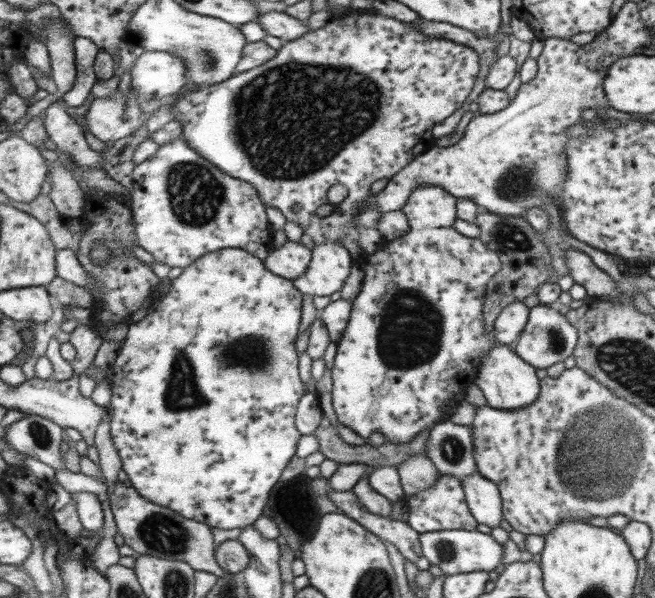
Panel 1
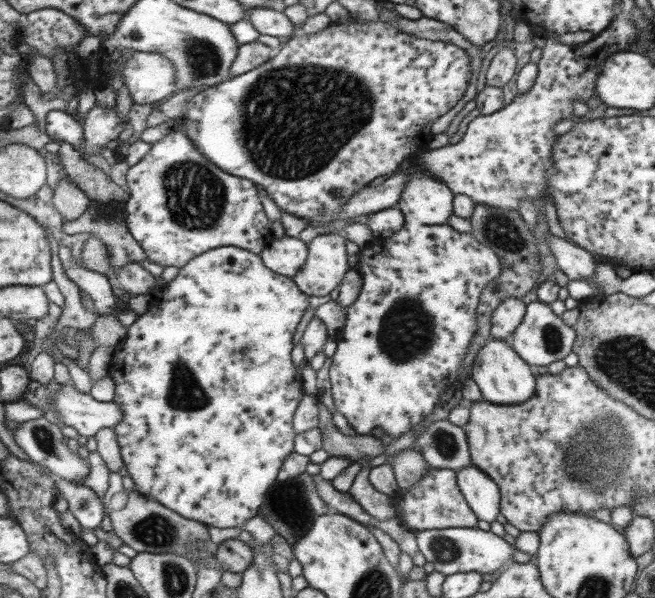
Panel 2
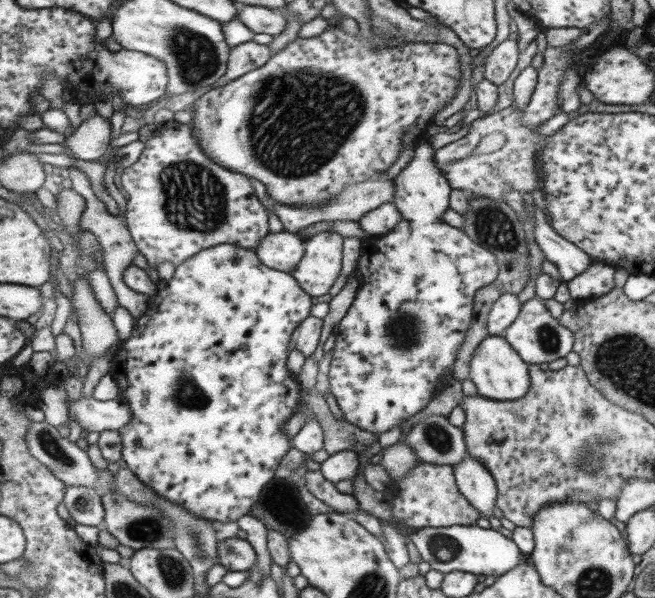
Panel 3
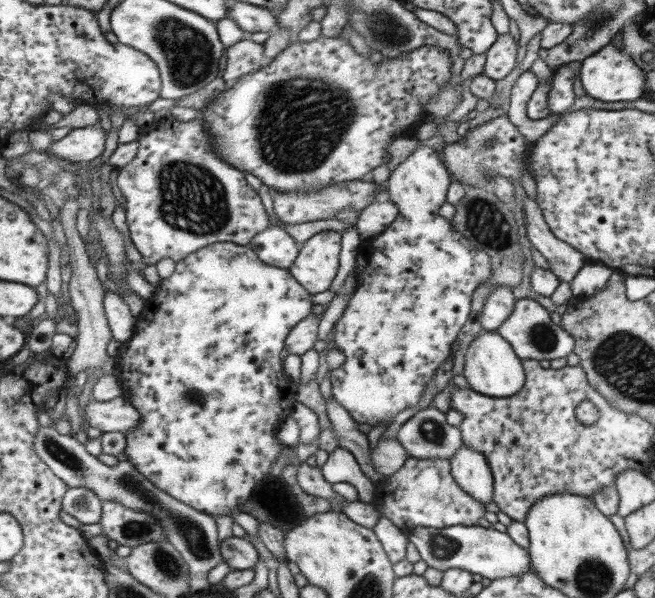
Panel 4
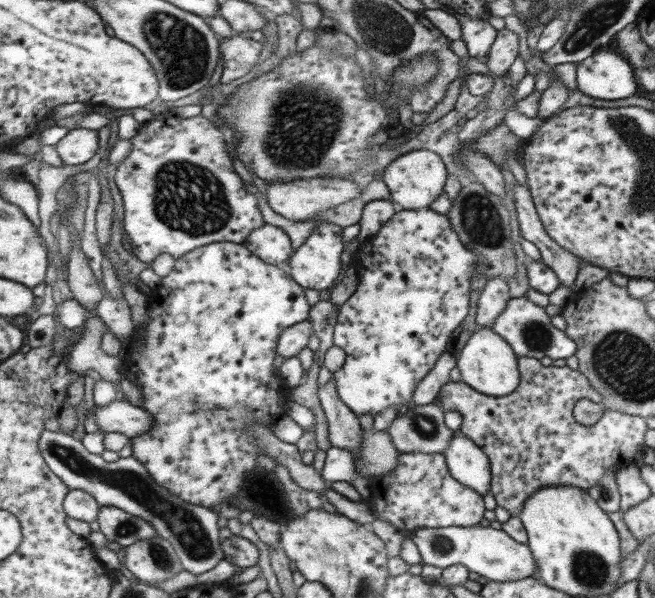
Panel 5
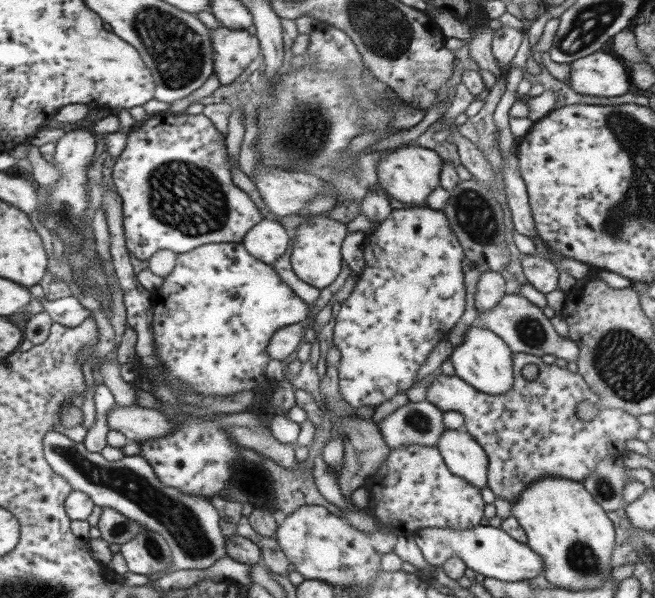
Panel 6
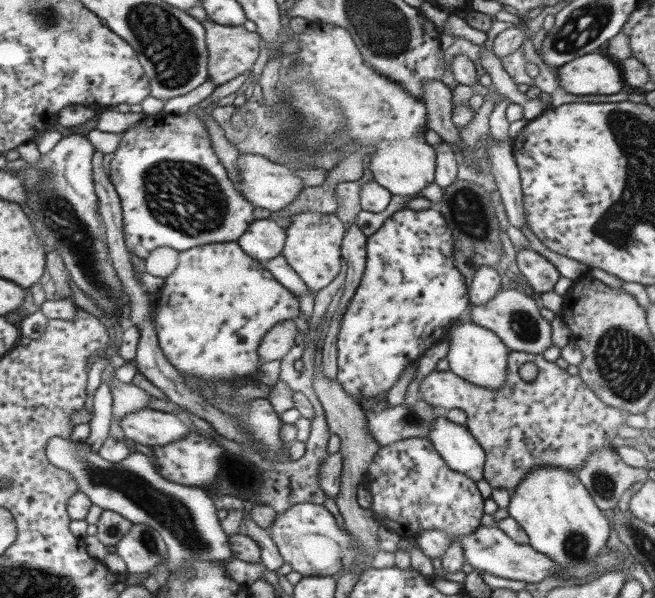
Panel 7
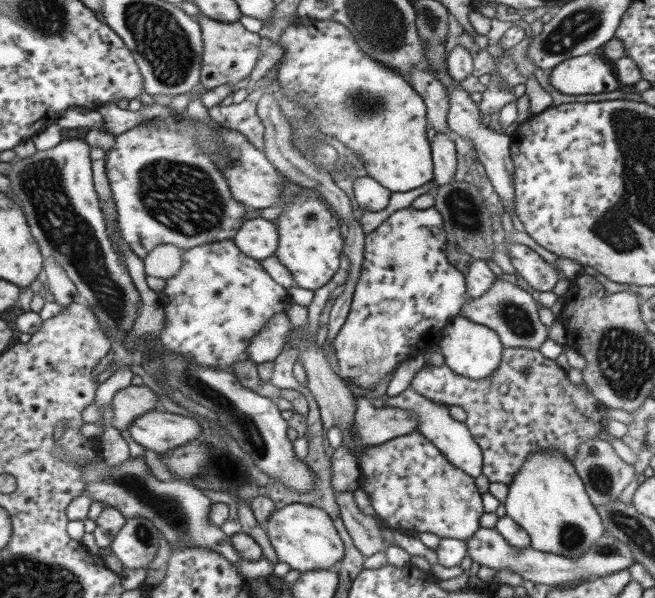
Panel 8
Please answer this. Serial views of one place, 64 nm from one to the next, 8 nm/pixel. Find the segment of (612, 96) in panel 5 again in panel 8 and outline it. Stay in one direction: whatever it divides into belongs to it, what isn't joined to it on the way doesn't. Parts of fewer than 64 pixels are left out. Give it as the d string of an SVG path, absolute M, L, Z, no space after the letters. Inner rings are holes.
M593 53L559 62L549 72L551 88L568 95L611 92L617 82L610 62Z

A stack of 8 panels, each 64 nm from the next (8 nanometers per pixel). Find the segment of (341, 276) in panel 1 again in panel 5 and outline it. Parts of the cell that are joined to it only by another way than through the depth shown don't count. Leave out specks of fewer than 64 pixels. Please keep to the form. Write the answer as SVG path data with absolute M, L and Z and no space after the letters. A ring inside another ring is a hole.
M320 222L319 226L312 230L305 241L288 258L286 271L299 285L313 290L325 290L332 286L340 273L340 254L342 251L342 228L333 223Z

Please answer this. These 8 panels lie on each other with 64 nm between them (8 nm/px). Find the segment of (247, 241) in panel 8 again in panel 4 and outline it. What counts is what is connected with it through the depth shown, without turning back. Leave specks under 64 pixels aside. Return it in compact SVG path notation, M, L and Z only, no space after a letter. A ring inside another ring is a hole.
M268 225L249 240L249 246L261 262L288 269L297 256L301 244L278 226Z

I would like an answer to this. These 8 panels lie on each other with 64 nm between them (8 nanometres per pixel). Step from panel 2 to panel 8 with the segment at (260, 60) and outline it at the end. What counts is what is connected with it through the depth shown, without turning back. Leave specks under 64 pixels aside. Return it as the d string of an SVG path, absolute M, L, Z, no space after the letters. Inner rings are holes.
M203 14L192 16L201 29L201 72L199 72L199 87L206 90L220 84L238 87L243 84L251 72L259 56L259 35L247 31L239 21L217 22Z

